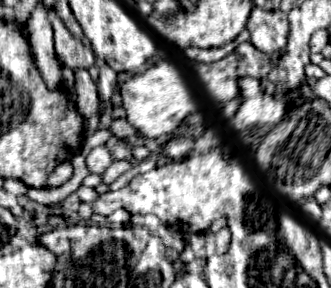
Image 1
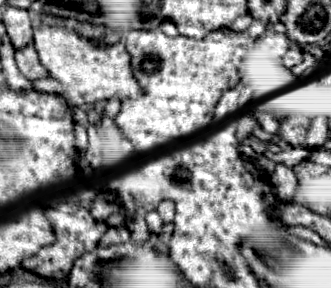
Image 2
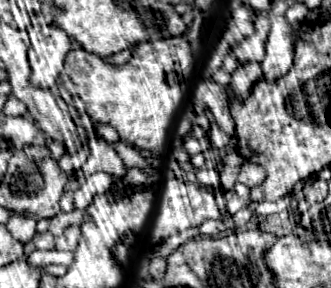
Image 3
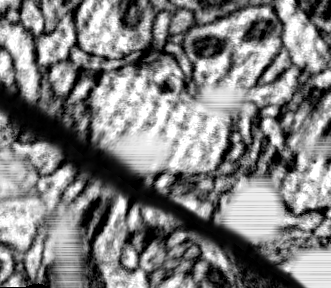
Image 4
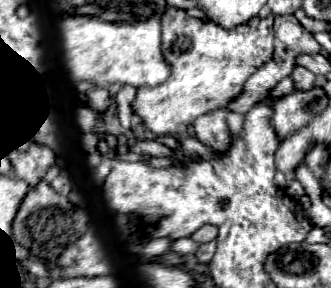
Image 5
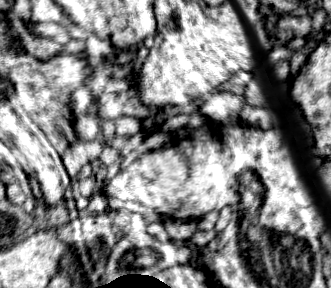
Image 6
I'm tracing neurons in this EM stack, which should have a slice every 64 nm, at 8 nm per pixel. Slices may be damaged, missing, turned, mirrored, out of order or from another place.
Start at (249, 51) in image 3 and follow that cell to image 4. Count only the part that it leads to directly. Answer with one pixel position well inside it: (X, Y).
(280, 92)

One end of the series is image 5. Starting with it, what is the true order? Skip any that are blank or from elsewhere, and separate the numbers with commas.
5, 2, 6, 3, 1, 4

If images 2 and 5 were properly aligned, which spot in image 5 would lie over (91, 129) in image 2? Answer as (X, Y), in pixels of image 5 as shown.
(92, 113)

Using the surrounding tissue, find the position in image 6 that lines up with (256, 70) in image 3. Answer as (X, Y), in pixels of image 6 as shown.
(33, 53)

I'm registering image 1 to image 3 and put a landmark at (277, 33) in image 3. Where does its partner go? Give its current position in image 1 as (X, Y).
(43, 11)

